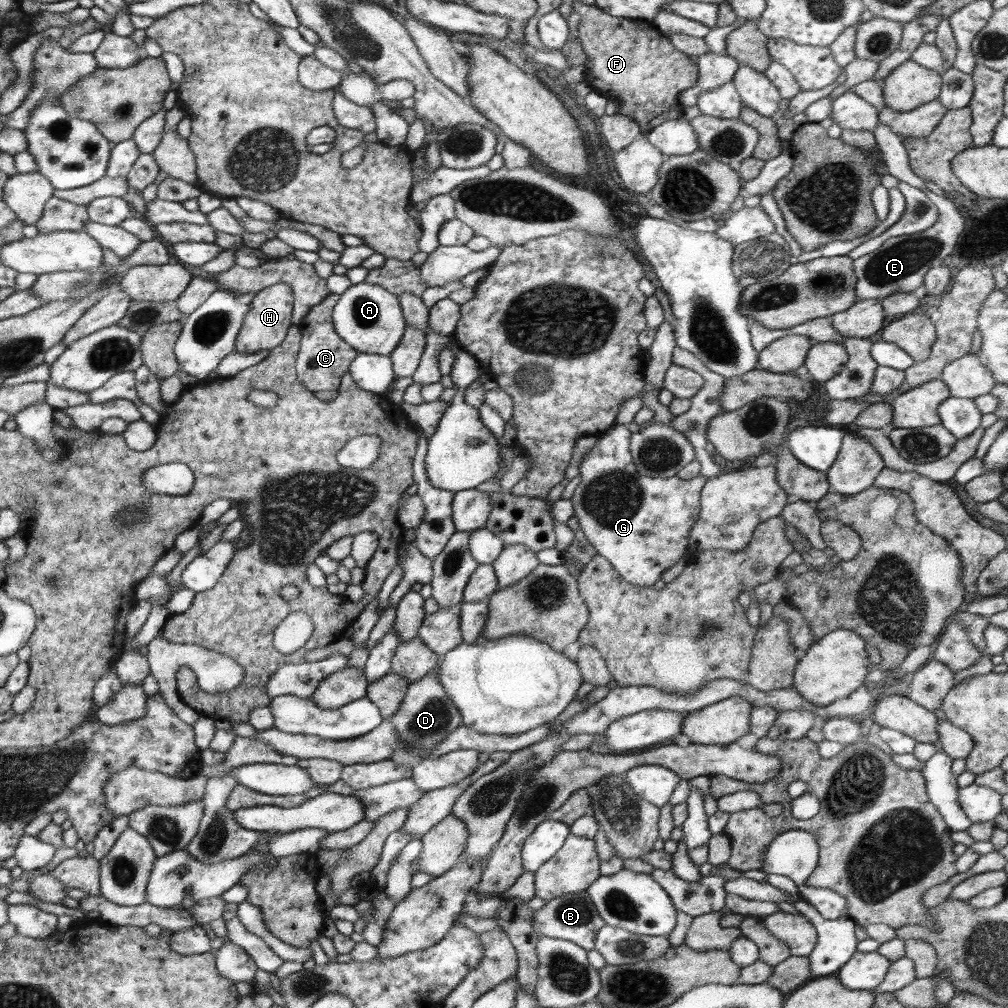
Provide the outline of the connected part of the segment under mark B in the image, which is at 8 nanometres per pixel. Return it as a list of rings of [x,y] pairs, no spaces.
[[[585,892],[570,893],[560,895],[558,898],[550,899],[544,903],[544,906],[540,910],[537,910],[532,915],[532,928],[538,935],[547,936],[550,938],[560,938],[562,940],[569,940],[574,942],[575,945],[585,948],[587,951],[595,949],[596,933],[605,925],[604,920],[599,916],[598,910],[596,910],[591,898]]]

